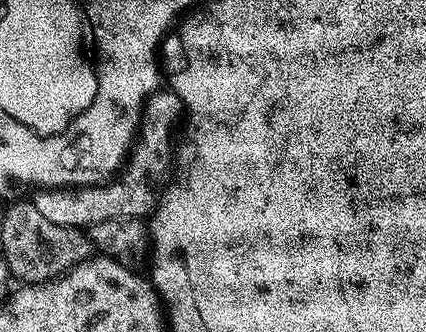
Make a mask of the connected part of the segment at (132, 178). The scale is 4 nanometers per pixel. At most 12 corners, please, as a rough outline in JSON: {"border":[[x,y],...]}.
{"border":[[178,95],[148,98],[126,168],[99,187],[39,192],[38,212],[88,231],[156,212],[174,173]]}

